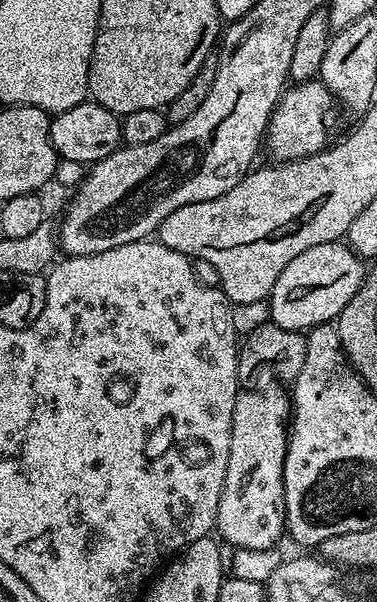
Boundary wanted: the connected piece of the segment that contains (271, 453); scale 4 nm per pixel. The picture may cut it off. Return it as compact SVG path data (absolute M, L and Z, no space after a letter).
M260 385L257 391L241 390L236 396L230 433L230 465L226 465L226 481L222 485L222 497L218 497L218 513L214 528L215 534L235 550L270 550L277 546L276 542L280 538L285 538L287 515L284 462L291 418L292 400L283 386Z

